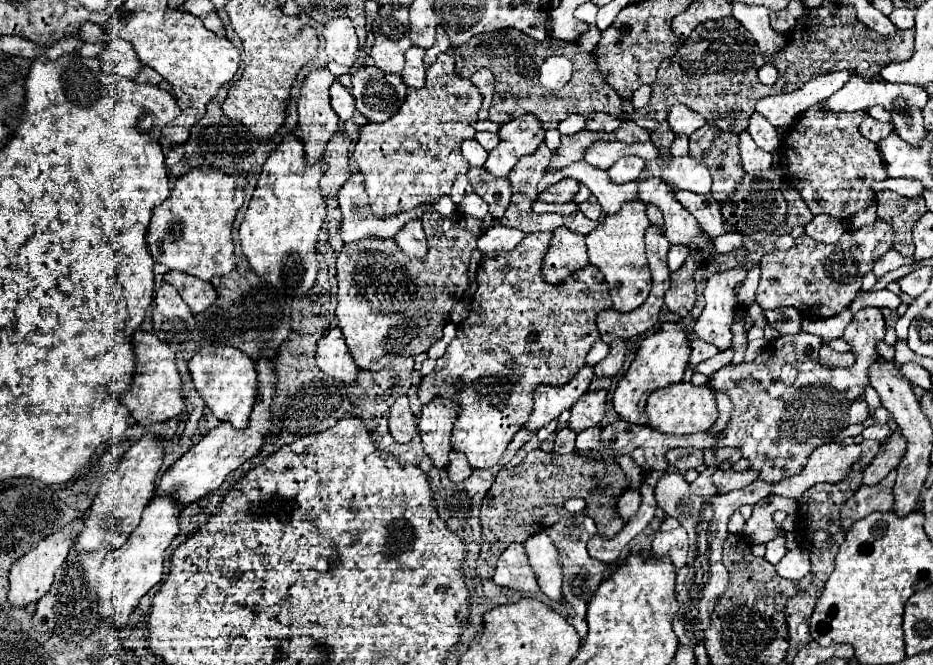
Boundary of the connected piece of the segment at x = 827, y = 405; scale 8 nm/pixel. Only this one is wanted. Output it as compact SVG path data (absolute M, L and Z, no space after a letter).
M869 306L863 308L853 316L853 320L846 327L843 340L847 341L855 354L855 364L849 368L825 368L819 364L819 338L815 334L801 332L797 336L781 336L771 342L771 348L763 350L753 362L743 362L737 366L725 366L717 370L717 374L709 376L709 386L713 391L725 392L729 394L733 402L733 414L729 420L729 426L725 430L713 434L713 432L695 432L687 436L673 436L673 434L663 434L653 430L651 426L637 426L625 420L617 420L605 428L601 428L601 444L613 452L613 456L605 458L603 462L607 466L617 464L617 456L631 456L631 460L647 474L653 470L667 470L669 462L665 454L673 448L693 448L693 450L709 450L709 448L739 448L743 458L751 462L751 468L759 472L759 480L763 482L781 482L787 476L799 474L811 452L827 444L835 434L839 434L845 426L851 424L863 424L865 418L869 416L869 408L865 402L865 386L869 386L869 368L877 360L877 344L883 342L885 336L885 320L881 314L881 308Z

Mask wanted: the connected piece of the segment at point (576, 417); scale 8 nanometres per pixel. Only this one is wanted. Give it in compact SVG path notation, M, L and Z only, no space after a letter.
M597 390L593 394L583 394L571 406L569 428L573 432L583 432L587 428L599 426L603 416L605 416L605 402L607 402L607 392L605 390Z

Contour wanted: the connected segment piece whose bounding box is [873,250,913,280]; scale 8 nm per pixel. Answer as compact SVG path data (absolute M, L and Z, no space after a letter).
M891 250L891 252L887 252L887 254L877 260L873 267L873 274L875 274L877 280L879 280L879 278L883 278L887 272L895 270L895 268L899 268L899 266L903 266L903 264L911 264L911 262L913 262L911 256L901 256L897 250Z

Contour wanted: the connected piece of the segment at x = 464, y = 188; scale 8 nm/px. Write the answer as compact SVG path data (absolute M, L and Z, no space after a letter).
M459 174L459 176L455 178L453 188L451 188L451 198L453 198L453 202L459 204L459 202L463 200L463 196L469 194L469 192L471 192L471 190L469 190L469 180L465 178L465 174Z

